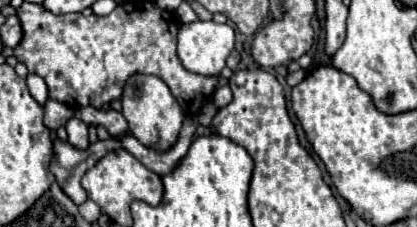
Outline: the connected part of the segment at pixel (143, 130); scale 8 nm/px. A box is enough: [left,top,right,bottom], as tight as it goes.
[123,74,183,152]

